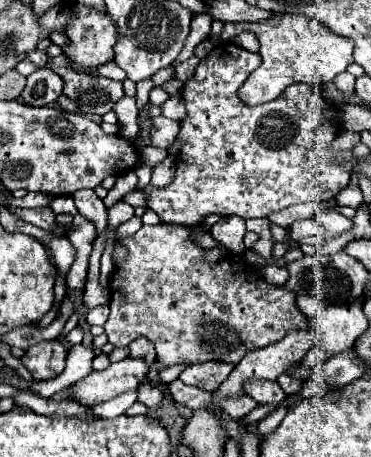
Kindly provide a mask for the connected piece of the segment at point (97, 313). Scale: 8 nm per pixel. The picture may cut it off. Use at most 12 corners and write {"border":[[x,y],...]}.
{"border":[[95,306],[87,312],[91,326],[103,326],[109,316],[109,306]]}

